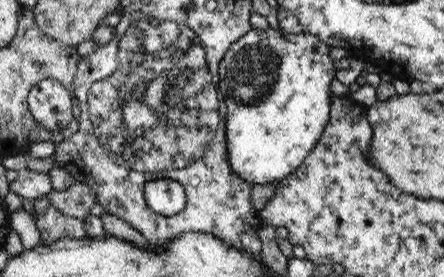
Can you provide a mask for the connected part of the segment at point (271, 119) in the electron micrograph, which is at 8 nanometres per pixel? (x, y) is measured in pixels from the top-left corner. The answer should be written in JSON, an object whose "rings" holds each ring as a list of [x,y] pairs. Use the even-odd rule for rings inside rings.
{"rings":[[[268,27],[266,30],[252,28],[224,54],[217,89],[227,109],[224,156],[235,176],[247,184],[277,183],[299,168],[316,147],[330,118],[331,80],[337,73],[337,62],[331,58],[329,48],[311,33],[291,34]]]}

